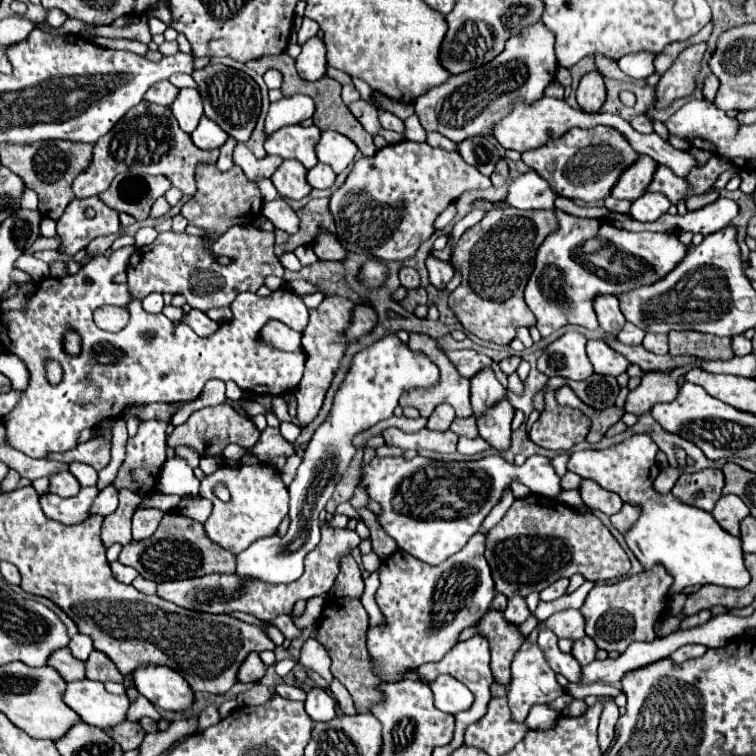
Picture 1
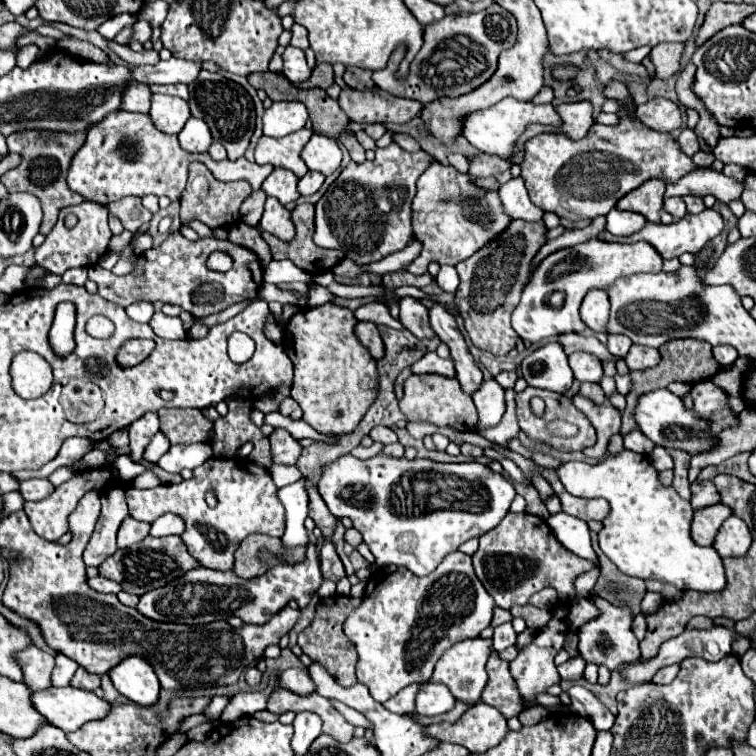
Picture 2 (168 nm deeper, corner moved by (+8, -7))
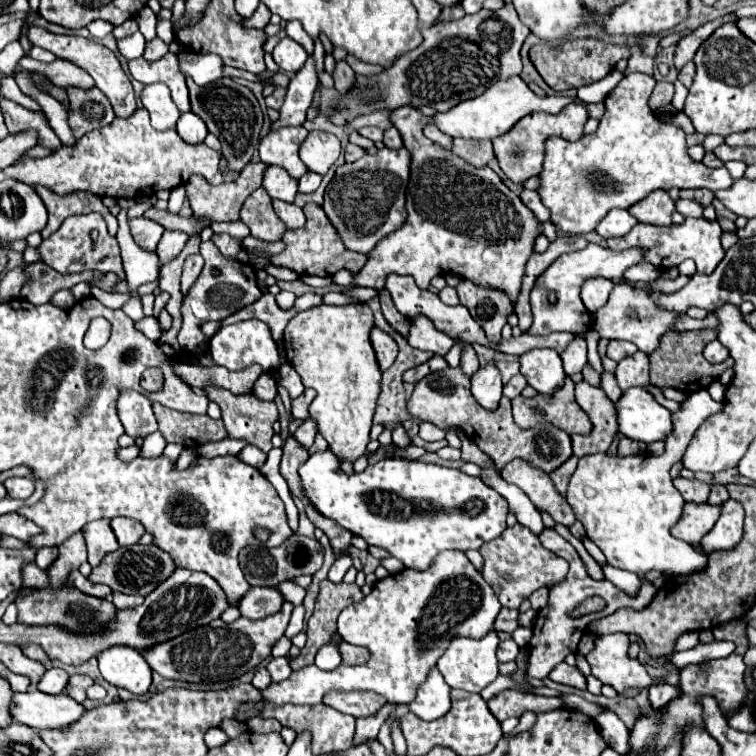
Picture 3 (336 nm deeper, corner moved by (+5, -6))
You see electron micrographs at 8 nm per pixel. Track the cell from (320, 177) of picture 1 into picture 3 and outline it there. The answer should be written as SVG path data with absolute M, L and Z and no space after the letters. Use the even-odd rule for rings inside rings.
M304 173L300 179L298 179L298 191L300 193L314 193L318 189L322 181L322 175L316 175L316 173Z

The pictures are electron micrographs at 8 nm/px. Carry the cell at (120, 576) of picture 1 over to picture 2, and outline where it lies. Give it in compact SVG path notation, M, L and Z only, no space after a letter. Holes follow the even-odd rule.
M95 576L95 578L89 578L89 586L93 588L93 590L97 590L97 592L105 592L105 594L117 594L117 592L121 592L121 584L117 584L117 582L113 582L113 580L107 580L107 578L103 578L103 576Z

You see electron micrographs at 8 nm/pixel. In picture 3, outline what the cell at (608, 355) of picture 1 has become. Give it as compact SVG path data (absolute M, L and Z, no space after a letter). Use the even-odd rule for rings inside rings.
M574 337L572 343L568 343L568 347L560 353L562 363L564 363L564 371L568 375L572 373L580 373L582 367L586 365L586 341L582 337Z

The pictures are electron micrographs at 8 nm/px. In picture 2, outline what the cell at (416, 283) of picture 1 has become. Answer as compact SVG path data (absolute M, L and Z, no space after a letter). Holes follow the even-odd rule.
M403 296L403 298L399 298L399 308L401 308L399 320L405 324L407 330L411 330L417 338L433 336L433 330L429 326L429 318L427 318L429 310L423 306L423 302L419 298Z

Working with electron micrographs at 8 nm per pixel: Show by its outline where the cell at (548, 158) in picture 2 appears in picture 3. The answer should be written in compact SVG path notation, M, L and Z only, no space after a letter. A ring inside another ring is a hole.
M644 73L624 75L624 79L604 99L606 111L594 133L584 135L574 143L564 141L560 137L550 137L546 141L546 159L544 159L544 169L540 173L538 193L542 197L542 203L550 209L552 223L556 225L556 229L570 235L590 233L596 229L600 219L610 209L616 209L616 207L630 209L634 203L646 199L656 189L706 187L710 191L718 191L718 189L728 189L734 183L726 167L710 169L704 163L694 163L686 153L684 131L674 123L660 123L652 115L652 109L648 107L648 99L652 95L654 85L656 85L656 79L652 75L644 75Z

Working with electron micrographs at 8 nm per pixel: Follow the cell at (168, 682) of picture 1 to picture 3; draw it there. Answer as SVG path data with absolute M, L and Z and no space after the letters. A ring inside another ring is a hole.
M110 647L98 655L102 677L116 685L132 691L134 695L144 695L152 683L152 669L146 659L132 651L130 647Z

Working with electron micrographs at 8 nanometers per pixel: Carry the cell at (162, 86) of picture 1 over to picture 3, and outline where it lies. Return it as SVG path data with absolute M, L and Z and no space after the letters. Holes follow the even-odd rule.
M36 25L28 27L26 37L34 47L42 47L42 49L54 53L58 59L70 61L70 63L78 65L80 69L84 69L96 81L96 87L100 91L104 91L104 95L110 99L116 117L126 119L136 111L136 99L134 99L134 89L130 85L130 79L126 77L126 73L122 71L116 55L110 49L106 49L104 45L100 45L100 43L96 43L92 39L74 37L74 35L54 35L54 33L50 33L50 31L42 29L42 27L36 27Z

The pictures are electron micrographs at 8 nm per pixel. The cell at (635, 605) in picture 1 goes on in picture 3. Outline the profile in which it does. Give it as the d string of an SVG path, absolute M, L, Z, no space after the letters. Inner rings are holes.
M600 635L594 649L586 655L592 675L604 685L614 687L618 693L630 687L648 687L654 681L638 659L628 657L628 635Z

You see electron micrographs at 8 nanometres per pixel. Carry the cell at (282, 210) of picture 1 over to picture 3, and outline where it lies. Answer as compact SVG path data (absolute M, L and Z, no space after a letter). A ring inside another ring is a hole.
M272 201L274 205L274 211L276 215L286 223L288 229L296 229L296 227L302 227L304 225L304 211L294 205L294 203L286 203L286 201Z

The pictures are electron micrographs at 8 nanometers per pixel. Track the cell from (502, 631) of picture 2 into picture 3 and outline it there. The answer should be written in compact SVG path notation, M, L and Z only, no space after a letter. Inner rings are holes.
M508 639L508 641L500 641L496 657L498 657L498 661L500 661L500 663L516 661L516 657L518 657L518 651L520 651L520 649L518 649L518 645L516 645L516 641L514 641L514 639Z

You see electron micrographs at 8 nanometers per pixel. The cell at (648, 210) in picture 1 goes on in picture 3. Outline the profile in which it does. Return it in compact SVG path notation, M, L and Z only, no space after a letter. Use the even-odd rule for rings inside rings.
M612 209L596 227L596 233L604 239L626 235L638 221L624 209Z

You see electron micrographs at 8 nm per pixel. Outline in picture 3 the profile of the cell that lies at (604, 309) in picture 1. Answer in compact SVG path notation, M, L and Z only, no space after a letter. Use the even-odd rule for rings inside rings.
M602 277L588 279L580 289L580 299L584 301L584 305L590 313L596 313L608 301L612 287L614 287L614 283L610 279L602 279Z

